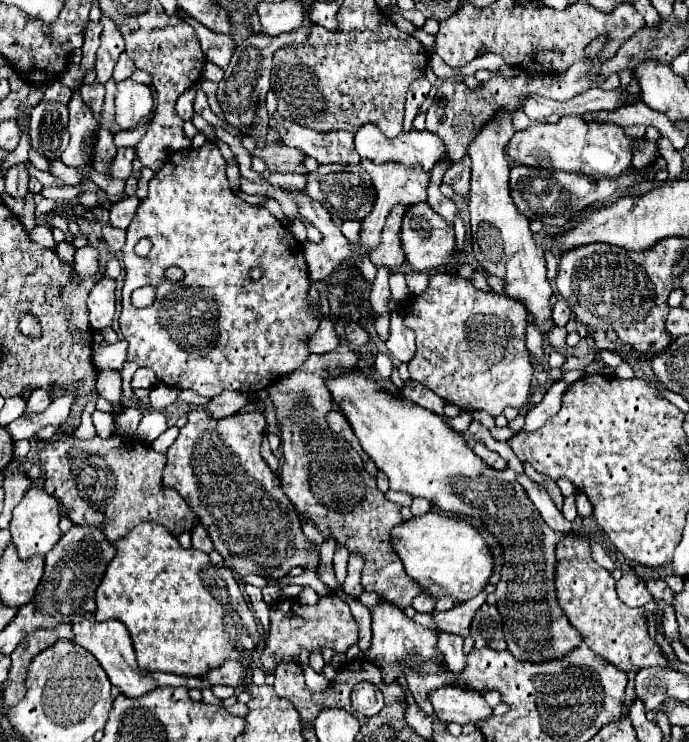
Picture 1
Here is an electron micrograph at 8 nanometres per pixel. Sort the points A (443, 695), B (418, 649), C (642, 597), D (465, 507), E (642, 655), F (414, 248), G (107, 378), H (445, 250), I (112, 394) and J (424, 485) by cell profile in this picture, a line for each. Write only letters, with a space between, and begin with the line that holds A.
A
B
C
D J
E
F H
G I

